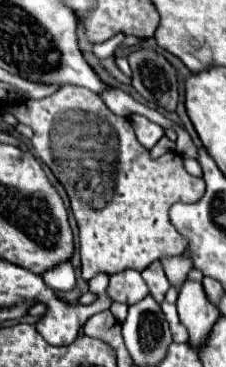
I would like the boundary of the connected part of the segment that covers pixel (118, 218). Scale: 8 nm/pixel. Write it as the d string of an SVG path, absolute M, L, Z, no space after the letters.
M67 85L49 97L23 101L19 105L17 119L32 127L34 135L31 142L35 155L53 171L71 199L71 211L79 227L81 275L86 282L93 278L89 277L89 271L108 275L123 269L143 271L157 259L183 253L187 243L171 225L169 207L177 201L197 203L205 193L205 181L185 171L181 155L169 151L159 159L153 159L149 149L137 141L129 119L115 115L97 93L83 87Z

